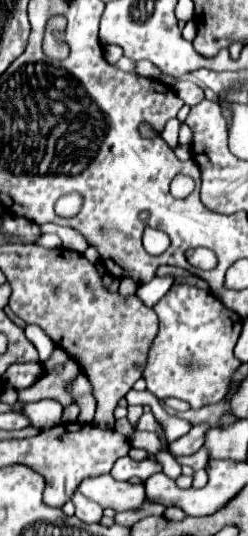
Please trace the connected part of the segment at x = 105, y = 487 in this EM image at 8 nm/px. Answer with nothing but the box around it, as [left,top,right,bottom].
[78,474,144,512]

